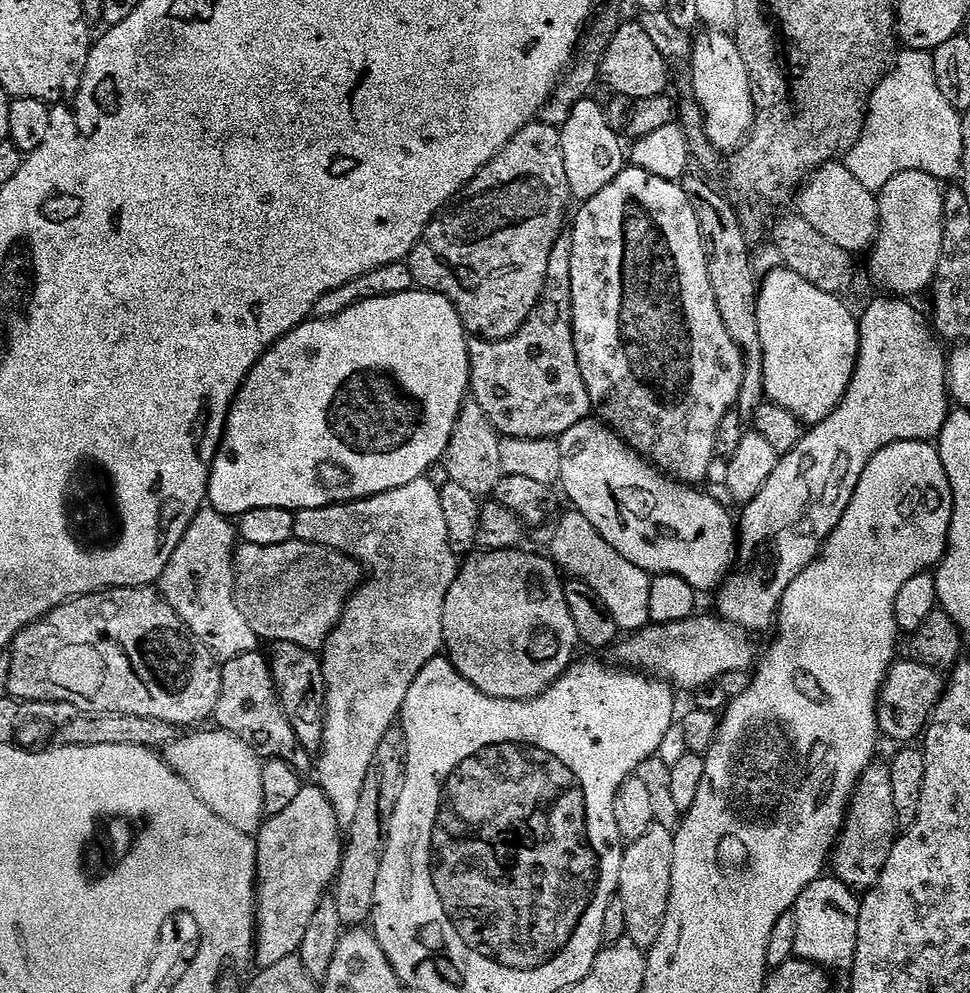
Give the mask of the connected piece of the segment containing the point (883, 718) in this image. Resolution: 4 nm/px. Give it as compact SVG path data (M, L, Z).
M911 658L897 659L880 687L880 700L876 704L876 722L881 733L892 740L912 742L927 729L932 711L944 692L945 677L939 672L922 666Z

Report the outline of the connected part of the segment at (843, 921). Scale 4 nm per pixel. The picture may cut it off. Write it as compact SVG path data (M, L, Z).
M821 878L802 890L796 899L794 911L798 922L798 938L794 938L796 956L811 964L818 964L825 970L851 969L858 946L860 900L857 893L838 879Z

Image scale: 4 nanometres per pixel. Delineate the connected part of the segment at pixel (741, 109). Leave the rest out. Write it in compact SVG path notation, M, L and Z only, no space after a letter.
M704 30L701 36L695 37L692 45L692 92L697 104L704 111L704 132L708 135L712 147L717 153L731 153L739 149L748 139L748 133L752 131L752 123L756 117L756 101L750 82L750 74L746 70L746 62L742 62L742 54L738 50L735 39L722 30Z

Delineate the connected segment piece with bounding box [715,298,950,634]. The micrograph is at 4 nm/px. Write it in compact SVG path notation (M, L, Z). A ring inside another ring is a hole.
M888 298L892 300L876 300L864 312L864 317L859 317L860 325L860 356L856 359L856 369L852 375L852 381L848 387L848 392L842 398L842 402L835 410L827 416L820 424L813 424L805 431L803 438L798 442L798 446L794 446L792 452L785 452L776 461L776 469L774 474L770 474L770 478L766 480L766 486L762 486L762 490L757 494L749 504L743 505L741 516L738 516L738 548L741 553L744 552L768 552L768 565L765 568L748 568L745 572L733 571L731 575L725 579L720 585L716 596L715 611L719 613L723 619L730 624L736 624L741 630L749 634L757 634L756 632L764 632L768 627L773 627L774 621L777 619L780 610L780 600L784 597L784 591L790 586L790 582L794 582L794 578L798 578L798 574L802 574L802 570L806 570L806 566L810 566L820 555L821 548L828 543L832 537L832 531L838 526L838 522L842 518L842 514L846 514L846 510L850 506L852 496L856 492L858 482L862 478L862 474L866 470L866 466L870 462L870 458L874 458L874 454L878 454L878 450L882 450L886 446L896 444L900 440L923 440L932 442L937 439L942 430L944 423L948 421L948 413L950 411L950 393L948 390L948 361L946 352L940 349L941 341L938 339L937 333L934 331L933 325L930 323L929 317L924 316L918 309L904 298Z

